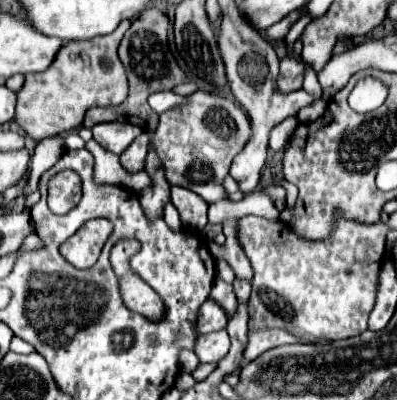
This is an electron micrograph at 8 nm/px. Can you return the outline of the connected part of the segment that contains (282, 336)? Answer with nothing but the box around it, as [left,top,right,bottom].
[243,329,299,363]

